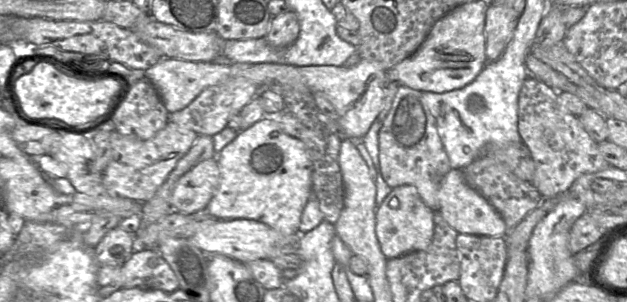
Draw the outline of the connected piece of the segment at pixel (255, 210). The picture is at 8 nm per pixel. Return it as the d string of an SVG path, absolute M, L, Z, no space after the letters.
M265 115L237 137L216 156L220 182L204 213L220 220L249 219L262 222L287 237L298 237L304 207L312 194L311 162L304 143L285 134L270 115Z

